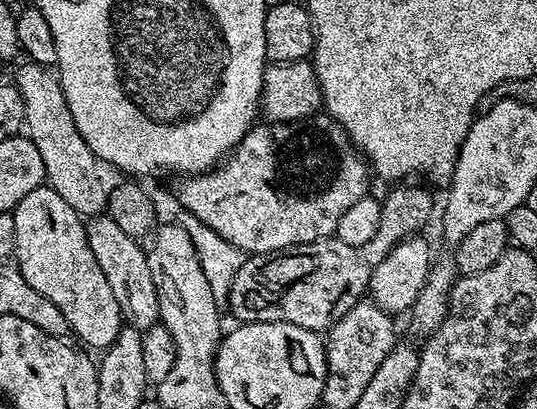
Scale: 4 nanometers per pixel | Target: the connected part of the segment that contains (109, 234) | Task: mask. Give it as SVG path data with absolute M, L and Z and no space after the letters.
M107 215L91 218L86 225L86 239L90 243L90 251L94 251L94 259L106 275L106 283L110 283L110 291L114 291L114 299L118 299L121 318L131 328L148 330L160 320L158 311L158 291L154 291L154 275L150 275L150 263L145 246L135 241L114 219Z

